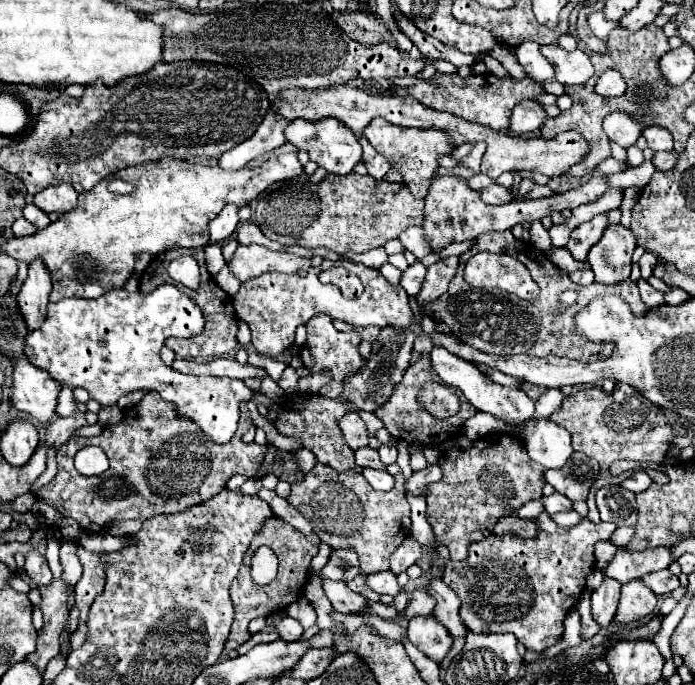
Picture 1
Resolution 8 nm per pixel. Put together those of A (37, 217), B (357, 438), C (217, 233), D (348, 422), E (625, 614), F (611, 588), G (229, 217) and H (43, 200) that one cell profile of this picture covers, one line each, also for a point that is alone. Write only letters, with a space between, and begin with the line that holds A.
A
B D
C G
E
F
H

